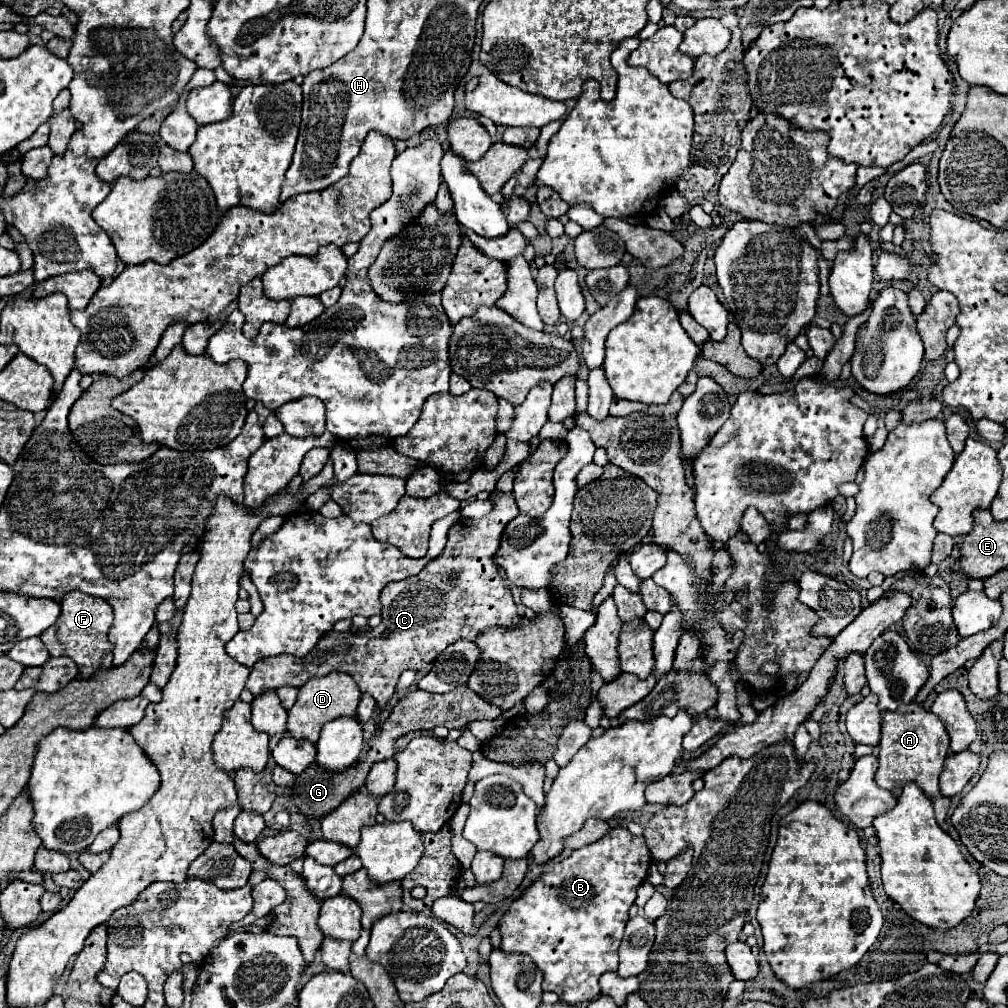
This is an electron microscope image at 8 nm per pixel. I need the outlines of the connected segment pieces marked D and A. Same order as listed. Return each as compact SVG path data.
M330 672L324 678L312 678L308 680L300 692L296 704L288 710L288 732L294 738L306 738L310 742L318 742L320 730L326 722L338 718L338 716L354 716L360 700L360 690L356 682L346 672Z
M912 702L896 708L894 712L886 712L882 720L882 738L878 748L878 770L874 780L880 788L900 790L908 782L916 782L928 798L940 794L938 776L950 752L950 738L944 730L944 724L930 710L924 710L922 706Z

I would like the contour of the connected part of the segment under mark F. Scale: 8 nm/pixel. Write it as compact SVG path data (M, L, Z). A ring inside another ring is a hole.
M70 592L60 602L62 614L58 622L42 632L42 642L46 644L50 656L68 656L76 662L80 676L90 678L98 668L112 666L112 642L108 640L108 630L114 620L114 612L106 600L94 598L84 592Z

